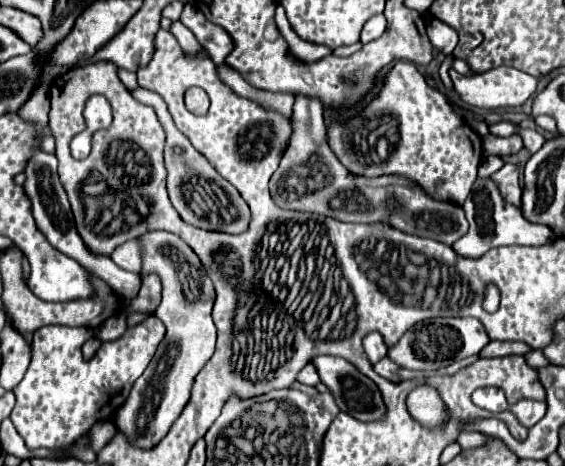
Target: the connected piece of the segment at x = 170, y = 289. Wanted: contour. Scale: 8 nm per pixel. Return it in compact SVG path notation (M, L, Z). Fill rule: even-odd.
M147 231L139 237L139 241L133 239L119 245L111 253L111 259L127 271L139 273L141 269L141 277L155 273L163 285L163 301L157 307L155 315L165 323L167 335L161 341L153 361L135 381L127 401L117 413L117 429L129 439L129 443L139 449L153 449L179 419L181 411L189 403L197 373L205 367L215 351L215 323L211 317L215 291L193 249L183 239L167 231ZM183 285L193 285L193 301L185 297Z

